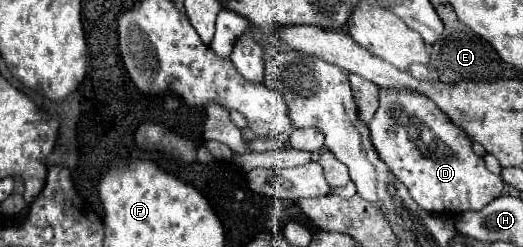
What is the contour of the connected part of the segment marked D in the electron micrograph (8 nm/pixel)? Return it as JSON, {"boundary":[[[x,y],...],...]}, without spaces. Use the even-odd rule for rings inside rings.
{"boundary":[[[379,89],[379,109],[369,123],[369,133],[379,159],[425,211],[477,211],[503,191],[501,177],[487,171],[483,159],[473,153],[469,137],[421,93],[411,89]]]}

